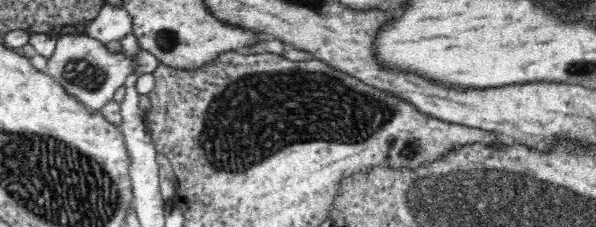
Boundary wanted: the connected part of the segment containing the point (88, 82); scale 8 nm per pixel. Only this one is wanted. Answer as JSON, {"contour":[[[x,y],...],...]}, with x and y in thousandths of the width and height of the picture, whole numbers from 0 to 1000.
{"contour":[[[112,150],[94,163],[92,216],[79,256],[77,308],[112,410],[133,432],[151,485],[169,485],[191,427],[193,396],[211,357],[220,308],[257,322],[268,269],[248,225],[238,220],[230,269],[216,269],[208,233],[190,233],[178,194],[143,150]]]}

